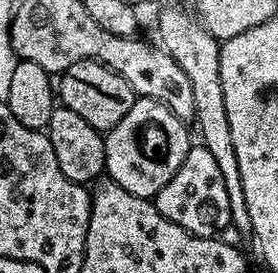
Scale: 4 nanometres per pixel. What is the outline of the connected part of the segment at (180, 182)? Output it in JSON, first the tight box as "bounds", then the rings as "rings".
{"bounds":[152,143,231,237],"rings":[[[200,143],[191,144],[188,155],[184,155],[184,163],[180,163],[180,171],[176,171],[176,175],[172,175],[172,179],[160,187],[152,200],[164,219],[184,227],[184,231],[197,237],[218,237],[221,229],[231,228],[228,187],[224,187],[224,175],[220,175],[220,167],[216,167],[212,151]]]}

